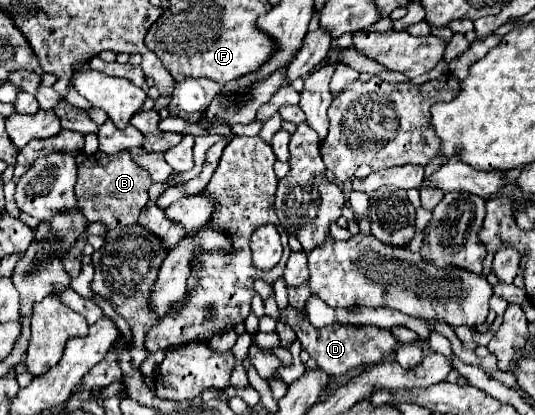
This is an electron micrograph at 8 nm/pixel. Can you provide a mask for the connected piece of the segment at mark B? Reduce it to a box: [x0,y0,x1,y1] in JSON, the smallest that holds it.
[74,152,152,230]

